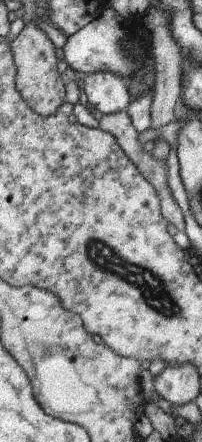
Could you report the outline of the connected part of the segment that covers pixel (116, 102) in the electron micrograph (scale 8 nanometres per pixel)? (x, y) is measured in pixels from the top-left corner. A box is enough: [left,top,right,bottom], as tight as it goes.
[84,72,131,114]

